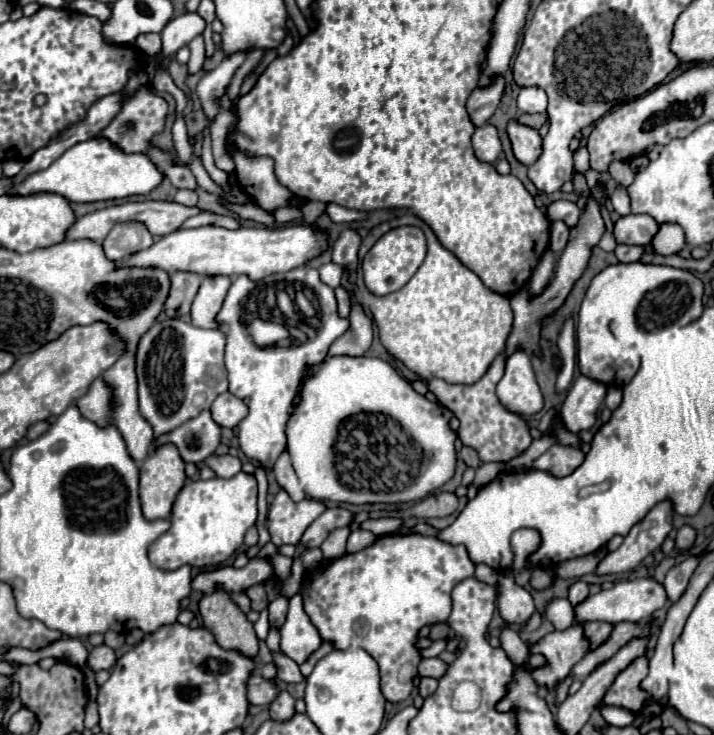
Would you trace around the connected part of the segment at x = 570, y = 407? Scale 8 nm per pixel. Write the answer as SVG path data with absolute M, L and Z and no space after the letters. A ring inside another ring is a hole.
M579 376L567 392L567 398L559 410L561 422L571 432L589 430L597 420L597 410L607 396L607 386L589 376Z

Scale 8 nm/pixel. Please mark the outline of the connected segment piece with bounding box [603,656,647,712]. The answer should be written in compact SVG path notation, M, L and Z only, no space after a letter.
M641 656L633 660L633 664L629 664L629 668L625 668L625 672L617 676L613 686L605 694L603 702L607 706L621 706L631 712L641 712L645 706L645 692L641 692L639 682L645 678L645 672L647 672L647 658Z

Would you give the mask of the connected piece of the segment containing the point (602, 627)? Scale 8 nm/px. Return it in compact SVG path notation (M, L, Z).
M589 622L589 624L583 624L583 628L585 628L585 636L591 640L591 648L597 648L599 644L603 644L609 632L613 630L613 626L605 622Z

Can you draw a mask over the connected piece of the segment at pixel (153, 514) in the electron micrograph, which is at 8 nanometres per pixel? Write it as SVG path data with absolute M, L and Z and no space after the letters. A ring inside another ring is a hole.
M175 444L155 446L139 468L139 500L141 500L143 516L147 520L169 518L169 508L173 508L173 500L181 484L185 484L185 470L183 470L183 458L179 456L177 446Z

